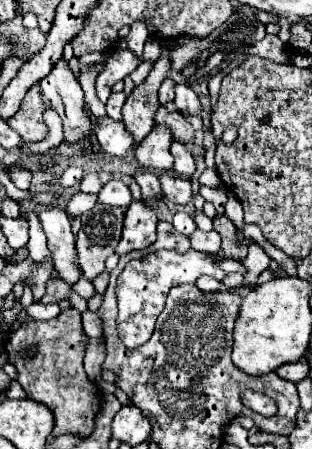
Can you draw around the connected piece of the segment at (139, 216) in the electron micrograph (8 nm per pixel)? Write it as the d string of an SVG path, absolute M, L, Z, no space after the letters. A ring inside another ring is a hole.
M132 202L126 208L124 214L124 228L122 228L122 238L116 246L116 254L122 256L130 250L146 248L156 240L156 212L144 202Z

